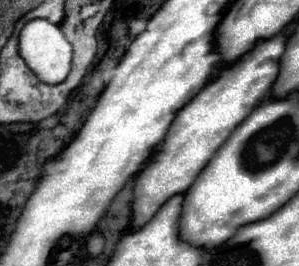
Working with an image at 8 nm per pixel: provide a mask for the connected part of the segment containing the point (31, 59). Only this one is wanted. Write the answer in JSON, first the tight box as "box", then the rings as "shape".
{"box":[19,20,73,84],"shape":[[[31,20],[19,36],[19,54],[35,76],[45,84],[59,84],[67,78],[73,48],[59,26],[47,20]]]}

